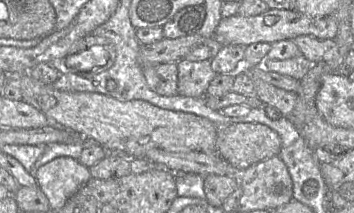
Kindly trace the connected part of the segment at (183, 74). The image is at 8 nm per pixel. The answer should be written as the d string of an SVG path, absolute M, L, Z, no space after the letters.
M181 59L178 68L178 94L179 96L203 98L207 94L210 82L217 73L211 67L210 60L192 62Z

